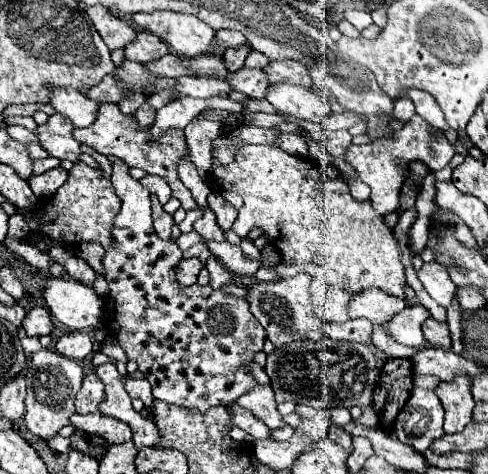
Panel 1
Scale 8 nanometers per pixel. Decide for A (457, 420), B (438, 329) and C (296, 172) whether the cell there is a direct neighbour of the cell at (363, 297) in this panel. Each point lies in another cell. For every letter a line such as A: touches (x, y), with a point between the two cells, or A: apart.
A: apart
B: apart
C: touches (371, 287)

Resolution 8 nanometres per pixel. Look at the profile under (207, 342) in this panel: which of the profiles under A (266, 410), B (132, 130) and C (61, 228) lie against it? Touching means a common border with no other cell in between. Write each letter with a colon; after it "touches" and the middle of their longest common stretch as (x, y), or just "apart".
A: touches (252, 379)
B: touches (120, 159)
C: touches (116, 214)

